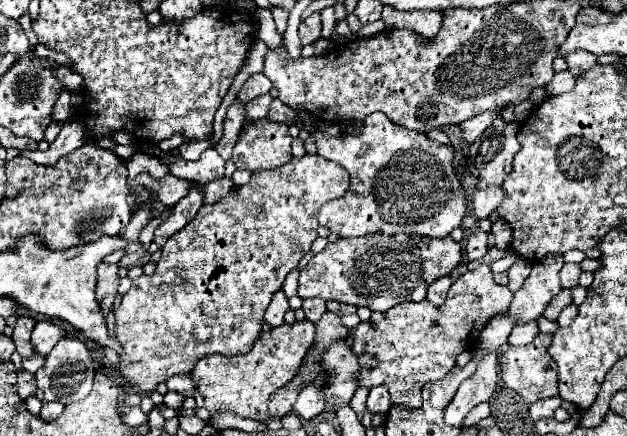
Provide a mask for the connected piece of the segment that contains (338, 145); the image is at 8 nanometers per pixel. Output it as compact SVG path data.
M373 112L367 116L363 128L357 134L323 136L315 134L317 154L341 164L349 176L349 192L333 202L327 202L319 210L319 224L329 228L337 236L367 236L367 234L417 234L431 238L445 238L453 228L461 226L467 212L467 194L461 186L457 172L453 168L453 148L439 144L417 130L407 130L401 124L391 122L383 112Z

